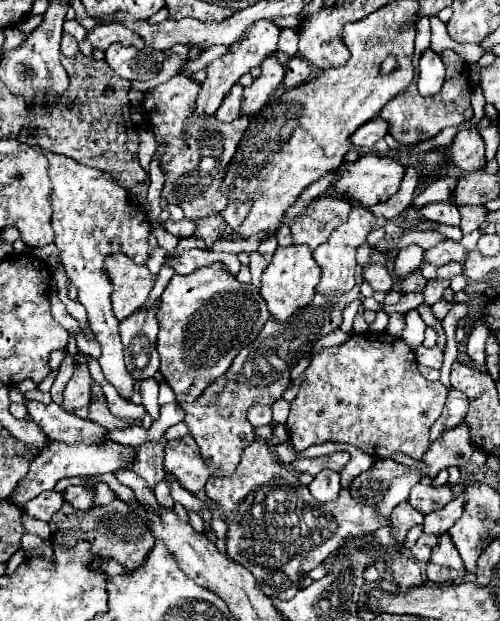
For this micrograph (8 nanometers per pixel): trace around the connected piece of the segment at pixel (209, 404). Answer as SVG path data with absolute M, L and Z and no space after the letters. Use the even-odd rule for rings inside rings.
M355 286L345 296L337 294L331 298L315 294L313 302L297 314L293 314L289 322L279 324L275 322L275 318L269 318L261 334L237 354L225 376L221 376L219 380L215 380L215 384L205 388L205 394L201 394L197 402L181 404L181 408L185 410L183 422L187 424L189 434L199 444L203 458L217 462L219 476L231 474L237 462L241 460L241 452L255 440L253 426L247 422L247 408L251 404L273 404L283 396L289 384L291 368L309 354L317 340L339 328L343 308L351 304L355 298L359 298L359 286ZM213 432L217 432L217 446L209 446Z

